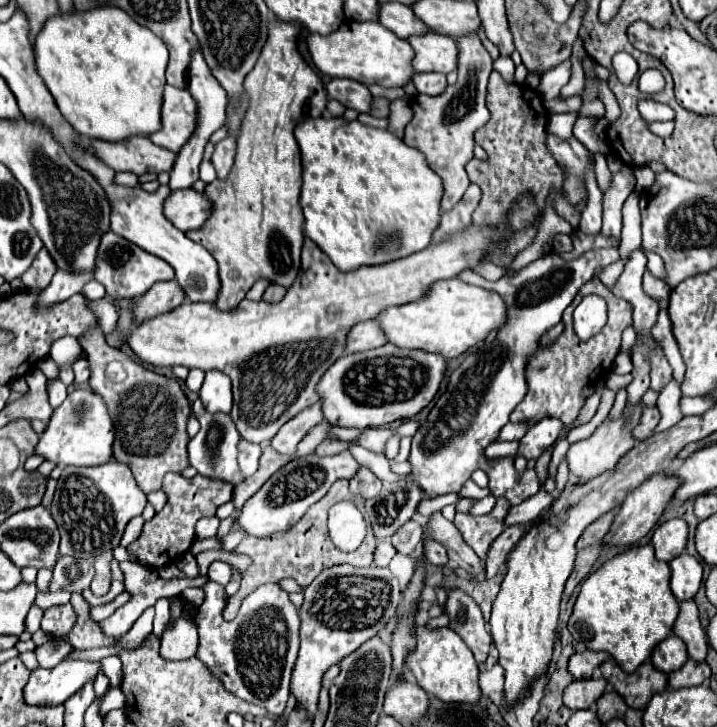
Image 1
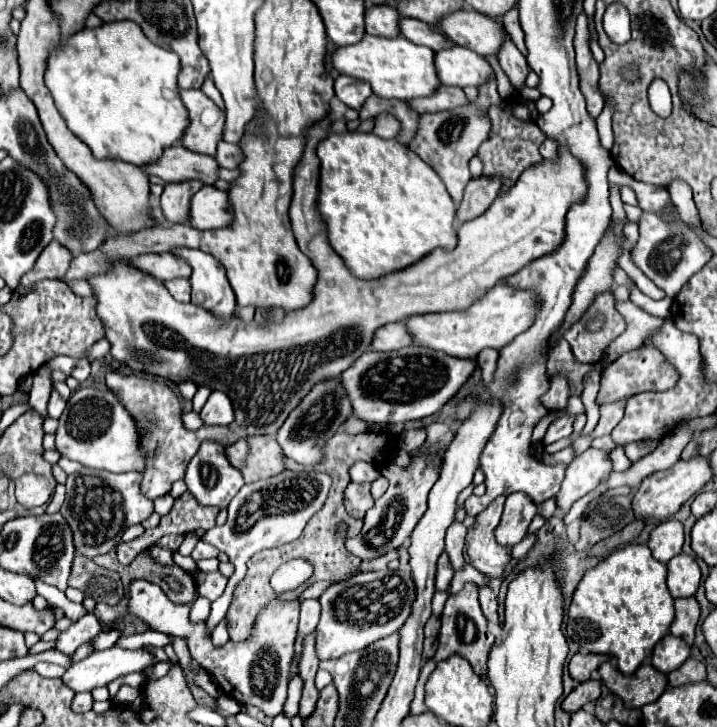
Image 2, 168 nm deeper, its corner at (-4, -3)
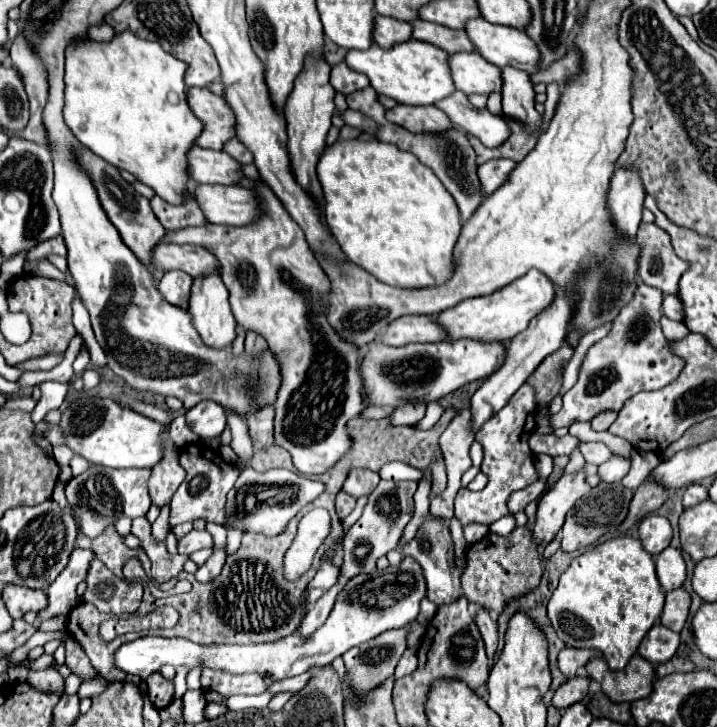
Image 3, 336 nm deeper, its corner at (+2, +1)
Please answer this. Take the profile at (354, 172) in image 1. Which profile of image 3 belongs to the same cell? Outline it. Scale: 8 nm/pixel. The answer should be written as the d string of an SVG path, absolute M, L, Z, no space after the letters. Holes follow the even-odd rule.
M358 138L336 142L322 154L318 162L318 178L326 200L326 224L350 262L396 288L440 286L452 276L456 268L454 246L462 230L460 212L436 174L420 164L416 156L376 138L368 142Z

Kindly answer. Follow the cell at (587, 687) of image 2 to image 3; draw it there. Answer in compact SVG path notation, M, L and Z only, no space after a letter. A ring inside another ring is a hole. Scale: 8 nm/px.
M574 676L570 680L566 680L556 692L554 692L554 698L552 698L552 706L558 708L558 710L564 710L576 702L580 702L586 694L588 694L588 684L590 684L590 678L588 676Z

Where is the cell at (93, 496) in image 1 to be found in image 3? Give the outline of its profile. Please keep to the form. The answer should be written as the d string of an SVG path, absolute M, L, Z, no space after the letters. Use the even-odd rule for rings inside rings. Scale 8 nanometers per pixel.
M90 466L84 474L78 478L72 478L66 486L66 498L74 508L74 514L80 518L80 528L86 536L96 538L104 532L108 524L114 524L118 518L138 518L146 516L150 508L150 496L148 496L148 478L150 470L136 470L136 468L100 468Z

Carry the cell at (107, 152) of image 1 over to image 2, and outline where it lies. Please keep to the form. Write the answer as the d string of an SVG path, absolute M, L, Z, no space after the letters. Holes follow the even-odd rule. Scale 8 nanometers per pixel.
M180 144L164 148L162 156L156 162L144 164L142 170L150 176L158 176L164 182L184 182L184 180L202 180L204 184L216 182L218 164L212 156L190 152Z

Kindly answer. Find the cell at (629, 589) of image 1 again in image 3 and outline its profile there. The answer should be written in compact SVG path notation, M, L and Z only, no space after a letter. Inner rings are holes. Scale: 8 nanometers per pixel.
M620 536L598 544L596 548L576 556L568 570L560 576L560 584L548 602L548 618L558 638L572 648L596 648L604 654L612 670L620 670L636 654L646 632L658 622L664 608L664 590L656 580L654 558L648 554L638 538Z

